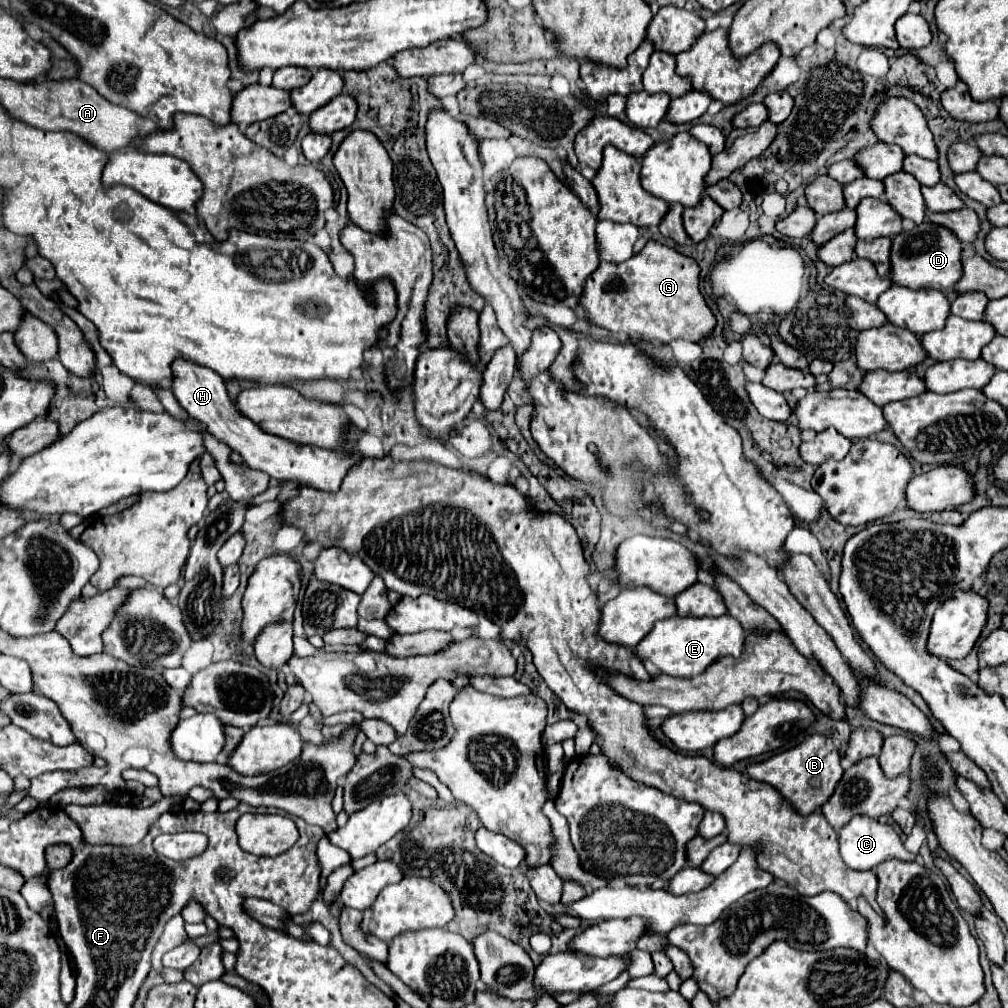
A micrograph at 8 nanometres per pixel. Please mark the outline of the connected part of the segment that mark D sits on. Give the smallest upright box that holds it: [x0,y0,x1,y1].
[891,221,961,291]

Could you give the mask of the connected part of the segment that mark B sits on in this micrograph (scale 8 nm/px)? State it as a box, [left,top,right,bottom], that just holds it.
[747,735,843,815]

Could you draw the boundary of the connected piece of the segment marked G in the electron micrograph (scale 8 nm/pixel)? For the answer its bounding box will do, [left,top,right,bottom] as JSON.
[579,241,715,343]

